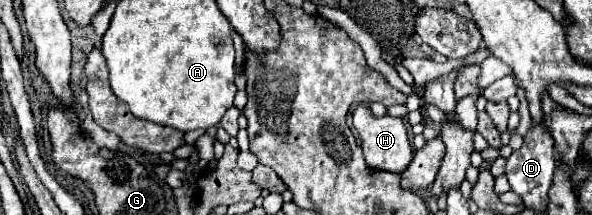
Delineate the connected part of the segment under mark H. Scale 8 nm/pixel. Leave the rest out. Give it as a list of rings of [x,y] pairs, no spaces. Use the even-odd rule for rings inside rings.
[[[358,105],[354,115],[352,115],[352,123],[354,123],[354,129],[358,131],[358,135],[362,139],[366,165],[370,165],[372,169],[390,171],[390,173],[398,173],[398,175],[404,173],[404,169],[412,161],[412,145],[408,141],[408,133],[406,133],[406,127],[404,127],[402,119],[390,117],[390,115],[384,115],[380,119],[376,119],[366,109],[366,105]]]

